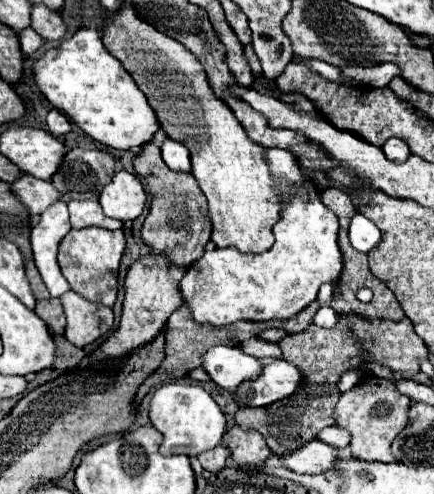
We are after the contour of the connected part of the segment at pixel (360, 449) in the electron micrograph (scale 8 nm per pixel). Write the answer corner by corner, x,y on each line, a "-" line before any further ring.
362,377
350,391
342,393
336,405
336,417
338,417
338,427
350,429
352,433
352,441
350,441
352,455
364,461
394,463
396,459
390,451
390,445
394,437
406,427
410,405
412,405
410,397
402,395
396,389
394,381
380,377

